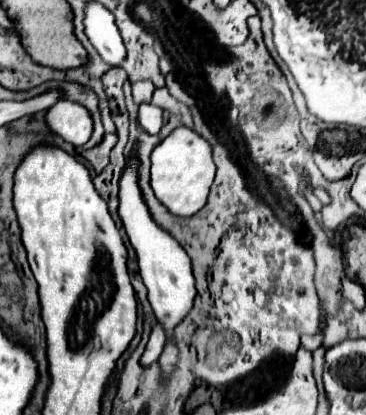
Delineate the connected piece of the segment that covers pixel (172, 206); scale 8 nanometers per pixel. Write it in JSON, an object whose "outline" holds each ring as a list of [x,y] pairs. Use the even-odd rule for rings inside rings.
{"outline":[[[178,127],[152,151],[152,179],[156,199],[176,217],[196,215],[208,201],[210,185],[214,181],[216,165],[212,161],[212,147],[192,129]]]}

